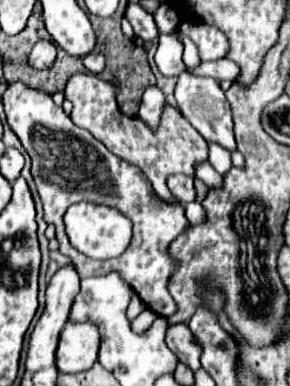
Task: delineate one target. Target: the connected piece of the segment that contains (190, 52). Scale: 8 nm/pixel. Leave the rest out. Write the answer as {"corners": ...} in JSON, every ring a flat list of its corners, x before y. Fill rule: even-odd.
{"corners":[[179,29,176,31,176,34,181,40,184,47,183,61,186,66,190,69,198,66,201,63,201,60,198,55,198,49,194,45,193,41,184,34,182,34]]}

